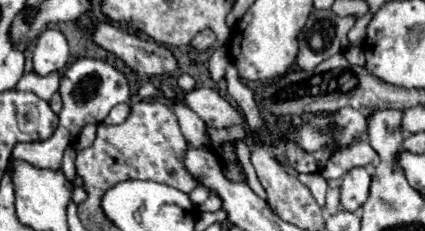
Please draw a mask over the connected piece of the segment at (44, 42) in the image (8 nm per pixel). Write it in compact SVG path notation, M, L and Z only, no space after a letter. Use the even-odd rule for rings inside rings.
M48 28L44 30L38 40L36 40L36 48L34 48L34 72L36 74L48 74L54 70L64 70L66 68L66 60L68 60L68 42L64 38L64 34L56 28Z

